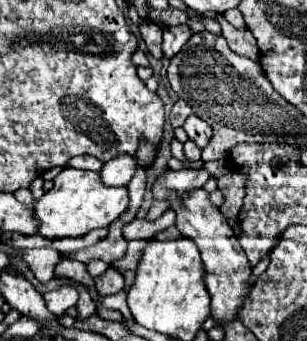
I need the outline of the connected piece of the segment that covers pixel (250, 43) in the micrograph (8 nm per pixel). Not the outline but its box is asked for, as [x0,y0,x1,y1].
[218,19,258,59]

